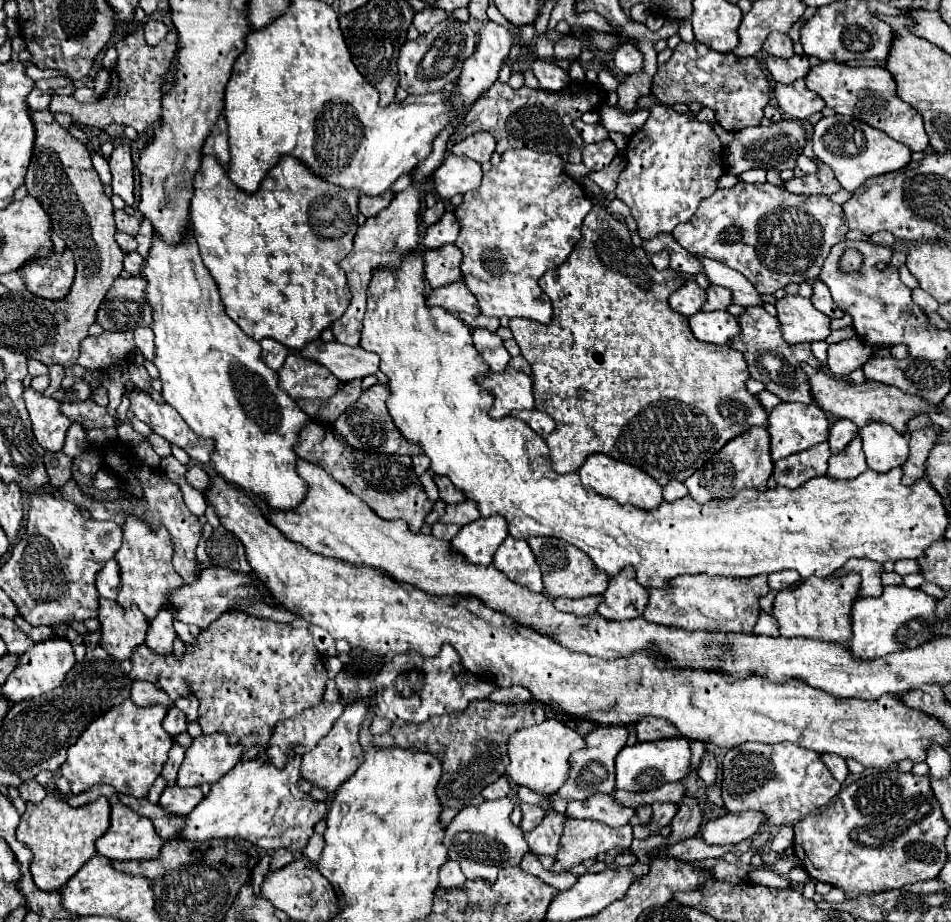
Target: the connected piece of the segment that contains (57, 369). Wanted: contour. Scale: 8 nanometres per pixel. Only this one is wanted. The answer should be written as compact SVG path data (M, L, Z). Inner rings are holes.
M57 364L49 366L49 376L51 376L51 384L49 384L49 388L43 392L45 396L51 396L55 390L59 390L59 388L61 388L61 380L63 380L63 368L61 368L61 366L57 366Z

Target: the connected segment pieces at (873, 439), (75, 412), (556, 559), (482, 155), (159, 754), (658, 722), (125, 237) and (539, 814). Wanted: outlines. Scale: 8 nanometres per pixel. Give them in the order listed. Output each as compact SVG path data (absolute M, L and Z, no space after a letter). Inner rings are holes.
M871 422L861 430L867 466L879 474L903 466L909 458L907 438L885 422Z
M93 400L61 402L61 414L65 414L71 422L77 422L85 430L115 426L115 418L107 412L107 408L95 404Z
M537 536L537 538L529 538L527 540L539 566L543 572L543 584L545 584L545 592L551 598L557 596L565 596L565 598L585 598L585 596L593 596L593 594L603 594L607 590L609 584L609 576L603 574L593 562L591 558L581 552L579 548L575 548L573 544L559 540L559 538L547 538L547 536Z
M479 132L479 134L471 134L467 136L465 140L453 144L451 152L455 156L465 156L465 158L471 158L479 164L485 164L489 162L491 154L495 152L495 138L487 132Z
M129 700L99 716L67 750L69 756L61 766L61 776L69 780L73 794L81 794L93 784L111 784L121 794L145 798L173 746L173 738L169 738L161 726L165 714L165 706L155 704L143 708Z
M643 718L641 722L635 724L635 732L637 732L637 738L641 742L645 740L661 740L661 738L679 738L679 730L671 724L671 722L665 722L661 718Z
M117 232L117 234L115 234L115 240L117 240L117 244L121 246L123 252L135 252L135 250L137 250L135 238L129 236L129 234L125 234L125 232Z
M519 804L519 808L523 810L523 820L521 820L521 830L529 832L533 828L537 828L541 824L541 820L545 818L547 810L541 806L533 806L533 804Z

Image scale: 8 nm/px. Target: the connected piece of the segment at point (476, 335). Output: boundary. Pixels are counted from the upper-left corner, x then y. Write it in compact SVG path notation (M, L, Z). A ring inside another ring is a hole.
M475 328L471 336L473 336L473 346L491 366L491 372L503 372L507 368L507 362L511 360L509 352L503 346L503 340L485 328Z

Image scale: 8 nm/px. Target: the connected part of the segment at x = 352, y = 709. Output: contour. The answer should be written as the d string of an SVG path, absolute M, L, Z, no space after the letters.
M357 700L355 704L345 708L343 716L333 724L331 732L313 750L303 754L303 760L301 760L301 778L303 780L309 780L313 786L323 788L327 794L333 794L359 768L363 750L357 742L357 734L359 734L365 714L367 714L367 704L361 700Z

